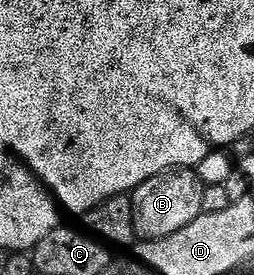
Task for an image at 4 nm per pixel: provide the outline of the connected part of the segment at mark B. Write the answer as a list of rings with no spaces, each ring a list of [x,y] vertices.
[[[194,168],[167,169],[163,173],[153,175],[153,179],[145,179],[141,187],[137,187],[130,194],[133,207],[133,223],[136,234],[142,240],[165,239],[165,235],[174,235],[181,231],[181,227],[189,227],[193,219],[197,219],[204,212],[201,207],[204,184],[199,179]]]

